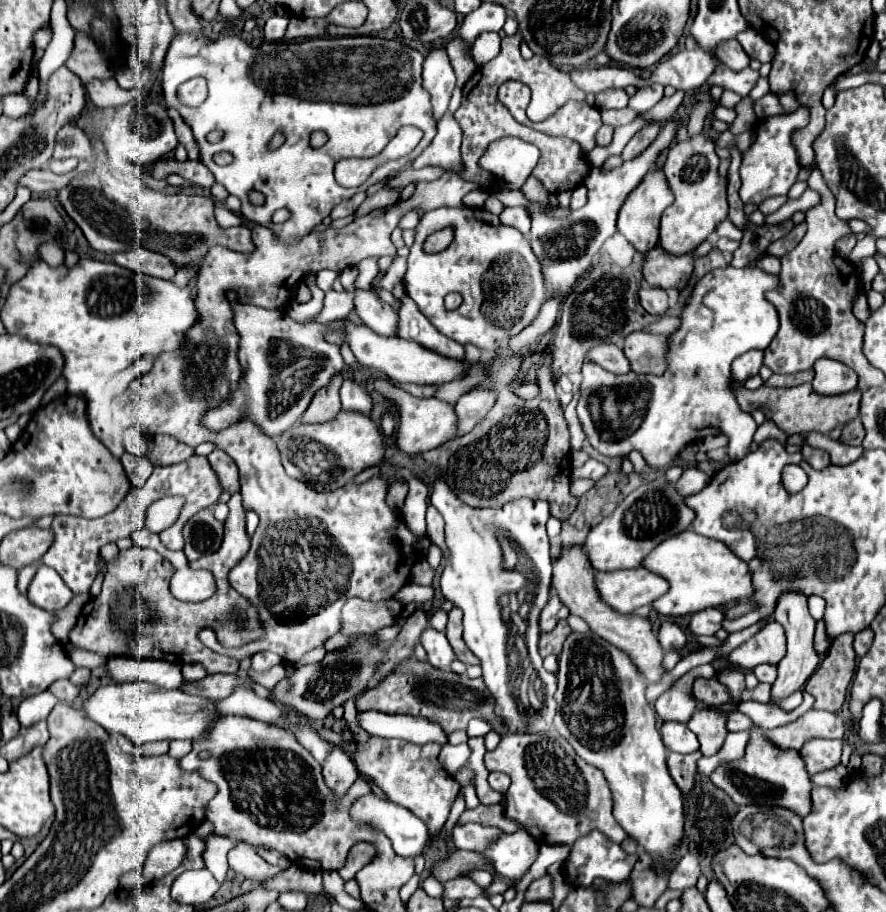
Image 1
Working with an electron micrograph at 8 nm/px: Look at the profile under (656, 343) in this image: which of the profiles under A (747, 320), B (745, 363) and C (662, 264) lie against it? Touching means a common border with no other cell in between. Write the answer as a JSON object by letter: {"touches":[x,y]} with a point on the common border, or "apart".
{"A":{"touches":[666,363]},"B":"apart","C":"apart"}

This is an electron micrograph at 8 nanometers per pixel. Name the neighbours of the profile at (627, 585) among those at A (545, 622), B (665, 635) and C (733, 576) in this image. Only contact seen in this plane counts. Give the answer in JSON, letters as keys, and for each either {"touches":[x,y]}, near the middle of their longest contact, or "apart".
{"A":"apart","B":"apart","C":{"touches":[659,576]}}

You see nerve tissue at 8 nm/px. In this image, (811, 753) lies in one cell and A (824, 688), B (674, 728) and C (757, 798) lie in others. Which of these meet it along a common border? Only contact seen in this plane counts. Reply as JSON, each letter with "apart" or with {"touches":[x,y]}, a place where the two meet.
{"A":"apart","B":"apart","C":{"touches":[804,763]}}

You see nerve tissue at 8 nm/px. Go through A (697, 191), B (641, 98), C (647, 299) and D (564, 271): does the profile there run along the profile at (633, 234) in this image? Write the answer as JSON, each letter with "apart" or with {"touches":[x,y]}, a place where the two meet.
{"A":{"touches":[667,207]},"B":"apart","C":"apart","D":{"touches":[627,197]}}

